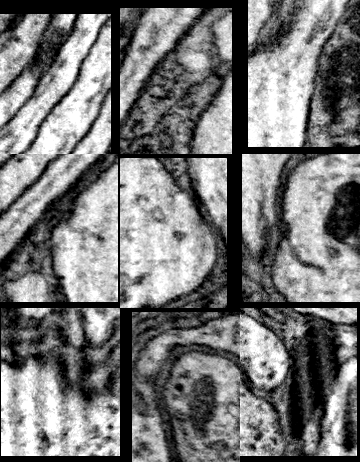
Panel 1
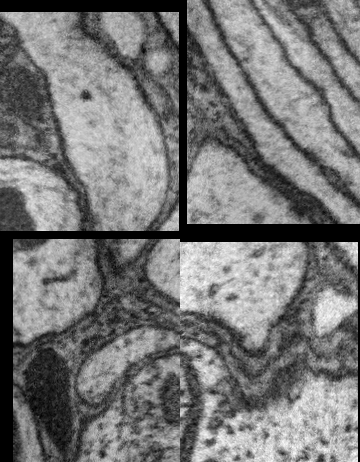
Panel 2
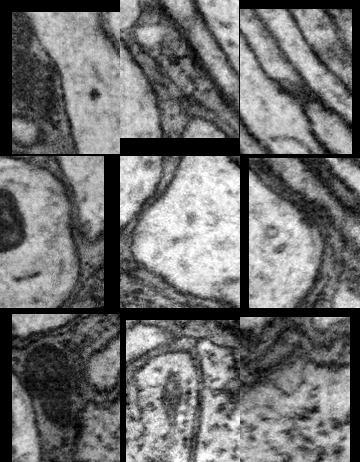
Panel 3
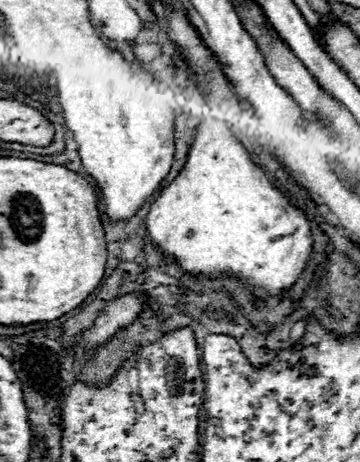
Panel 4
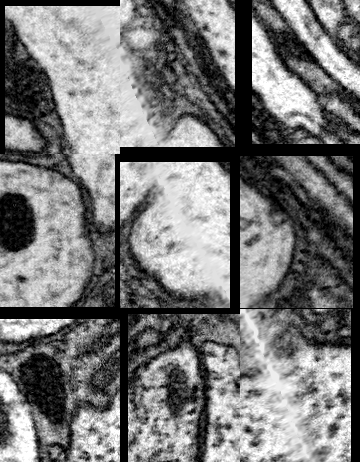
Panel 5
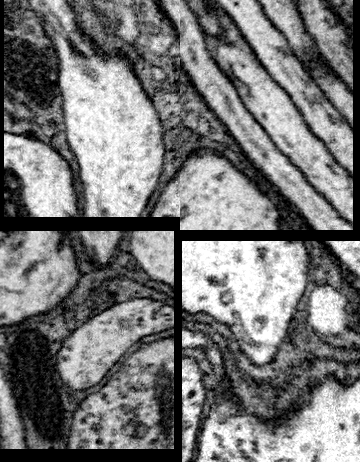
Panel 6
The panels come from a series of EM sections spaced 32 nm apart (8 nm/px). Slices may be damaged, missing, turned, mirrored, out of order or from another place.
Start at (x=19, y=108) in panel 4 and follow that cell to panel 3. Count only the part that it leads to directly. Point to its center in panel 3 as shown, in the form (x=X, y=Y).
(x=25, y=132)

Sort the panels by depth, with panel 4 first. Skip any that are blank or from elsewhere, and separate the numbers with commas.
4, 5, 3, 2, 1, 6

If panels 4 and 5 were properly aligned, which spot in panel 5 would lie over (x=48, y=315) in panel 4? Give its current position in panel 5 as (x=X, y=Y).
(x=45, y=328)

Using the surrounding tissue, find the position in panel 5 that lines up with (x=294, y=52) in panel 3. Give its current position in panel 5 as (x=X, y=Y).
(x=308, y=35)

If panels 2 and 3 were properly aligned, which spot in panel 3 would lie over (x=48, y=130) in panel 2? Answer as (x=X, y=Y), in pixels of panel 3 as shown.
(x=63, y=134)

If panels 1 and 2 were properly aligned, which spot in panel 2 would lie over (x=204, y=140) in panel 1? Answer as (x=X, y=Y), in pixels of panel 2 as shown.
(x=155, y=162)

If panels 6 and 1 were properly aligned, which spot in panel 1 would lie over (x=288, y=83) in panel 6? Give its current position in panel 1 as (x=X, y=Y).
(x=52, y=100)

